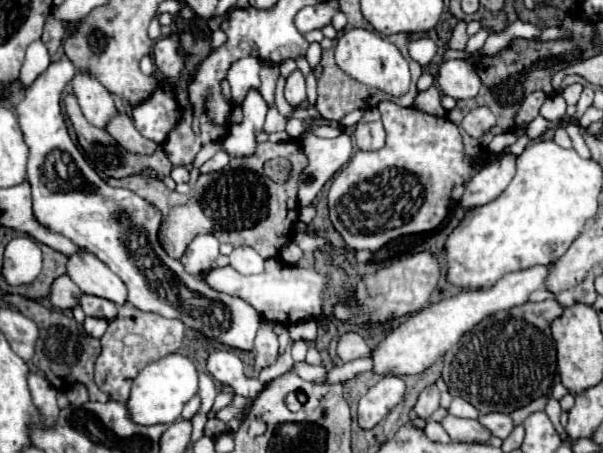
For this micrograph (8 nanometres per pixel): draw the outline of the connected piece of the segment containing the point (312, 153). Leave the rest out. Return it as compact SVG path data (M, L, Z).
M309 133L301 135L303 151L309 159L309 165L303 169L297 185L297 201L299 207L307 207L313 203L323 185L351 159L353 145L349 135L341 135L335 139L321 139Z

